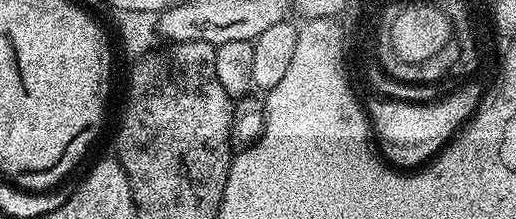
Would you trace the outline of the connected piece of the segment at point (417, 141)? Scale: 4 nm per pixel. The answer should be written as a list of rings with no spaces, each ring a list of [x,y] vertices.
[[[468,82],[464,92],[456,95],[448,91],[446,96],[432,104],[410,104],[410,99],[400,103],[388,103],[381,109],[382,119],[373,130],[377,147],[392,165],[403,170],[415,170],[426,165],[446,145],[447,141],[472,119],[470,110],[481,91],[480,85]]]

